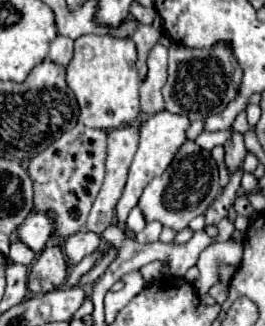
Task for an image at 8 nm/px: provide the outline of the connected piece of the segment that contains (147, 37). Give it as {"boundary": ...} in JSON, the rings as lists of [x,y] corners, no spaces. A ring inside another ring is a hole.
{"boundary":[[[137,21],[137,27],[135,27],[135,33],[133,33],[133,43],[135,43],[137,49],[137,55],[139,55],[139,61],[136,62],[137,71],[139,71],[139,77],[145,79],[147,75],[147,65],[145,65],[145,59],[147,59],[147,53],[149,49],[159,41],[161,33],[159,29],[151,27],[151,25],[143,25]]]}

